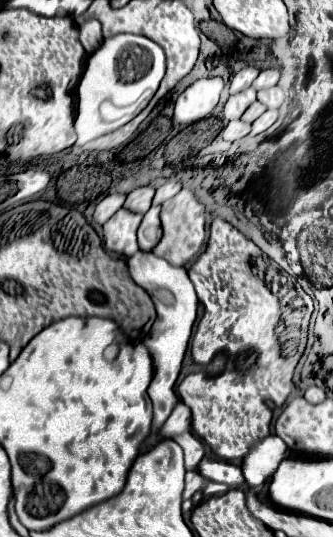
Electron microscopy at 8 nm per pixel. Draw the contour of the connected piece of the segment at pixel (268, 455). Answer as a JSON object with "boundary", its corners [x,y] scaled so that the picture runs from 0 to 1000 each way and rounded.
{"boundary":[[[826,808],[802,812],[778,827],[766,827],[754,834],[754,842],[730,857],[730,886],[736,886],[742,901],[748,905],[796,901],[802,890],[838,868],[838,860],[850,853],[862,853],[868,845],[874,842],[868,842],[862,827],[838,812],[826,812]]]}

